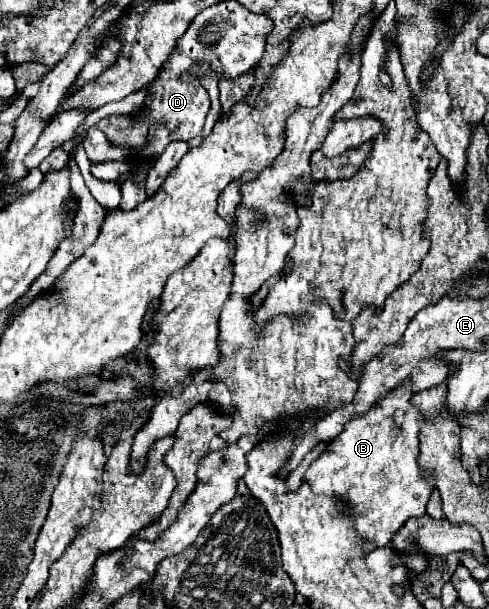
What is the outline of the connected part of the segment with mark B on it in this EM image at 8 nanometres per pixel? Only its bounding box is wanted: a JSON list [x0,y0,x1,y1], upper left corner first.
[305,382,435,546]

